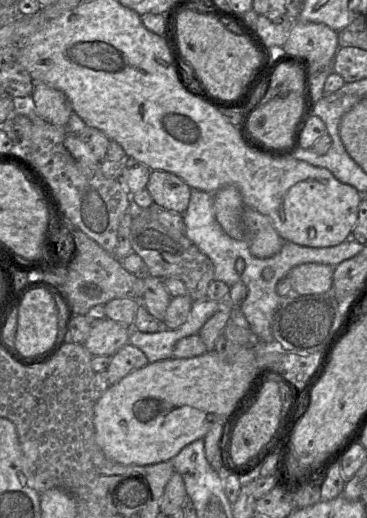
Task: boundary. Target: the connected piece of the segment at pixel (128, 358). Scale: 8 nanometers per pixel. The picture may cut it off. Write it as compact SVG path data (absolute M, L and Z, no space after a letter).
M127 343L111 357L106 371L109 386L118 383L129 373L148 363L146 355L139 348Z

